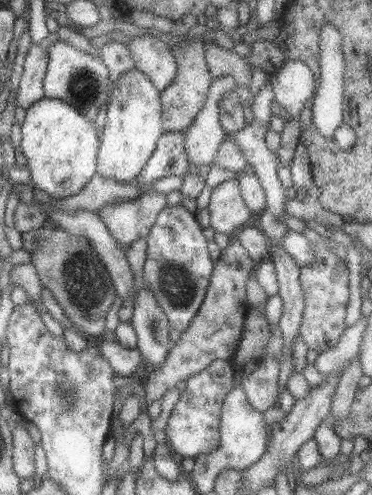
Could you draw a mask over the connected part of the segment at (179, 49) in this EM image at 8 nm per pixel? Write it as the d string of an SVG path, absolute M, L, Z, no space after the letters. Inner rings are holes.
M202 38L179 42L172 47L172 50L177 63L177 72L172 83L160 92L162 128L164 132L183 132L201 112L213 77L206 64Z

